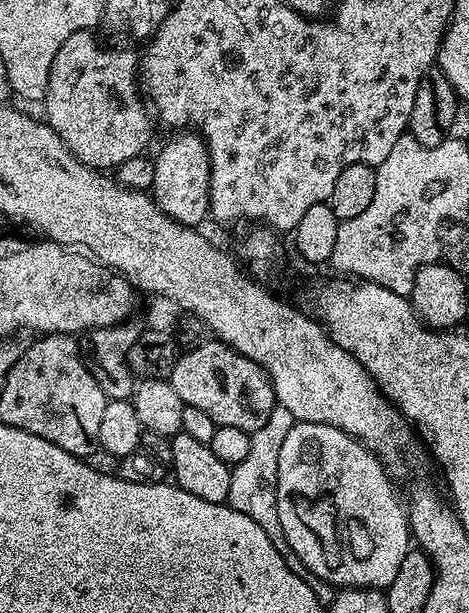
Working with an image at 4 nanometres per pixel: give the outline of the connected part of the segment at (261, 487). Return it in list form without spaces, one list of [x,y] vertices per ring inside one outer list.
[[[277,406],[273,414],[269,414],[269,422],[265,422],[261,430],[251,433],[249,455],[246,456],[245,462],[231,468],[227,503],[241,514],[253,518],[253,522],[257,522],[257,526],[261,526],[261,530],[269,534],[273,546],[277,546],[281,558],[285,558],[287,565],[293,571],[302,573],[303,563],[299,561],[297,554],[293,554],[285,538],[285,530],[281,530],[281,518],[277,518],[277,454],[281,454],[281,445],[285,443],[289,430],[296,422],[293,414],[289,414],[289,410]]]

